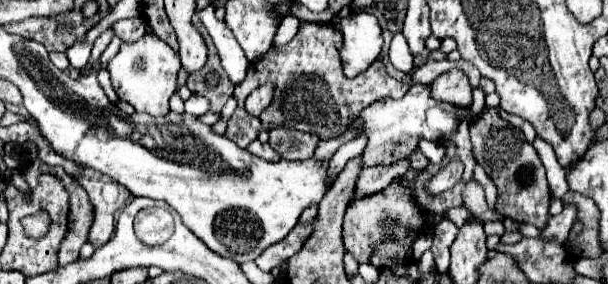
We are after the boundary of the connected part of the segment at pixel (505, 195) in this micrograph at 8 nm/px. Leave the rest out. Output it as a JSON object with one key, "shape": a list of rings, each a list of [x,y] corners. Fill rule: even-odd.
{"shape":[[[495,108],[483,112],[477,120],[469,124],[469,128],[475,160],[481,162],[481,166],[497,186],[497,208],[503,208],[503,216],[513,220],[517,218],[519,224],[523,222],[543,228],[549,218],[551,194],[545,178],[545,168],[535,148],[527,140],[523,140],[519,148],[519,128],[501,120]]]}

